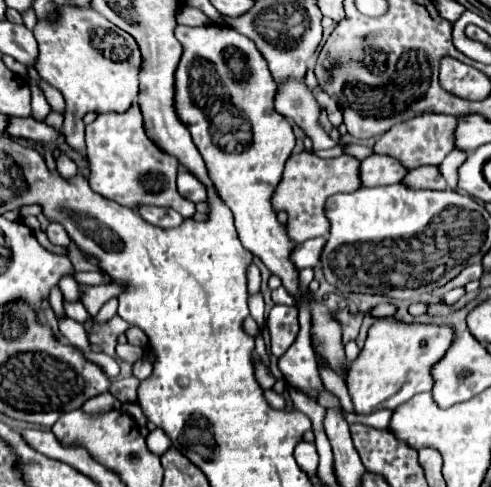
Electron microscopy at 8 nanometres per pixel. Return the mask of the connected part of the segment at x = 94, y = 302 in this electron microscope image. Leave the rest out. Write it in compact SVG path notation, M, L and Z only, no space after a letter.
M108 282L102 286L80 286L82 290L82 304L84 308L90 312L90 316L96 316L98 310L110 300L110 298L118 298L118 294L122 292L118 284Z

